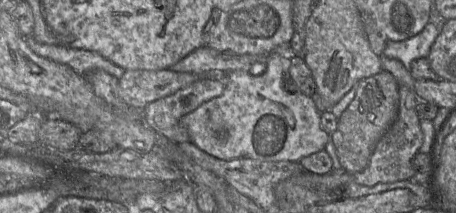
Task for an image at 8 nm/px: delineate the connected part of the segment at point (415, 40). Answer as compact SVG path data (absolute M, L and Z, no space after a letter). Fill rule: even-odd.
M429 21L422 31L403 41L388 41L382 55L401 61L410 71L414 60L428 57L439 34L438 26Z

